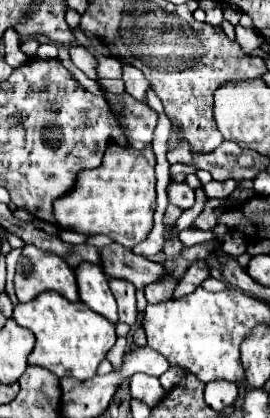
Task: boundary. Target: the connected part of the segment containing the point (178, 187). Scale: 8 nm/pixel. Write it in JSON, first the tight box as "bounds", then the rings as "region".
{"bounds":[167,182,195,210],"region":[[[169,182],[167,194],[169,194],[169,204],[175,204],[183,210],[191,208],[195,202],[195,192],[185,182]]]}

